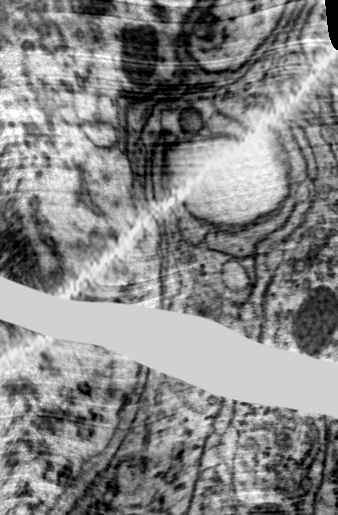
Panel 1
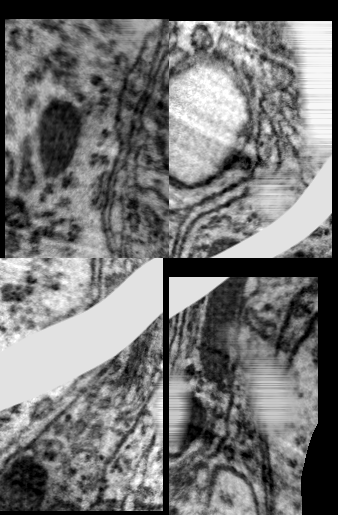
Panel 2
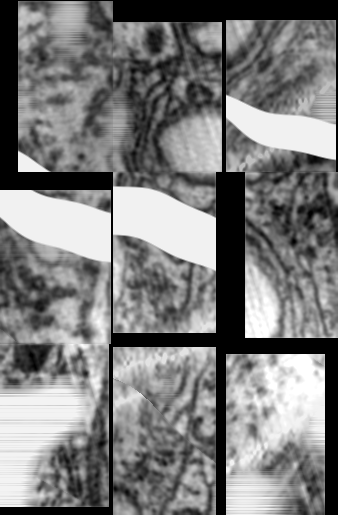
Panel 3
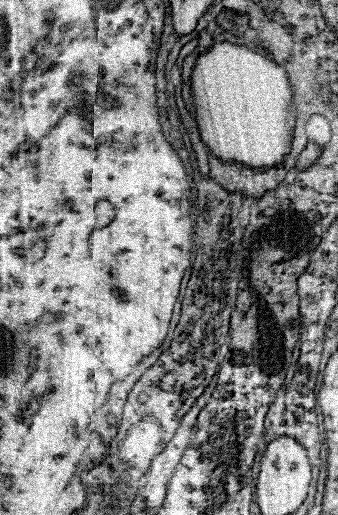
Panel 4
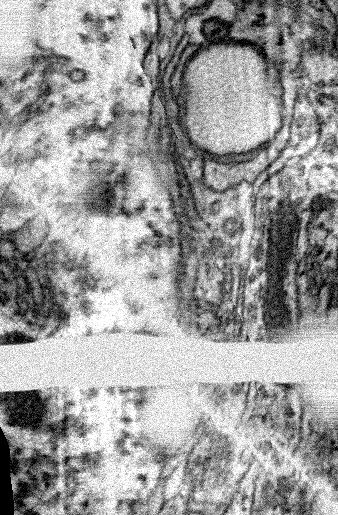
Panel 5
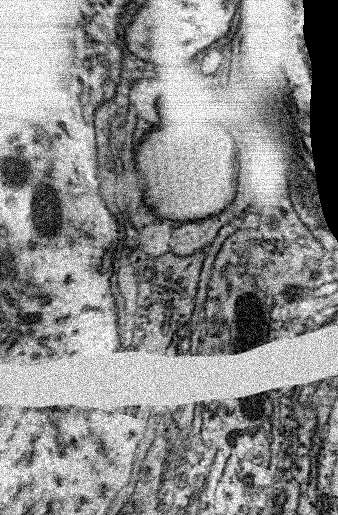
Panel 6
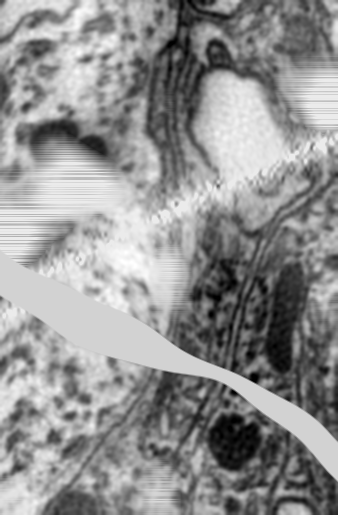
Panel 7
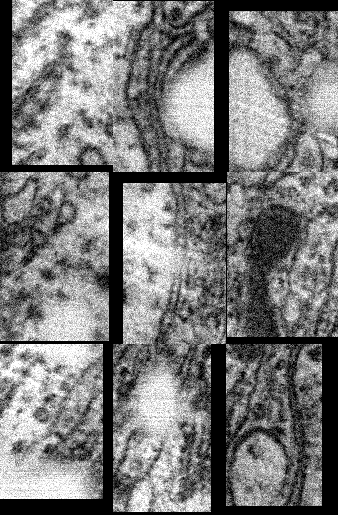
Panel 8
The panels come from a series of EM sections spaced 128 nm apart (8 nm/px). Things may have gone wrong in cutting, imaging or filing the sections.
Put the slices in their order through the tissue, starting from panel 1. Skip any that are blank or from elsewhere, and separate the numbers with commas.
1, 3, 6, 7, 2, 5, 8, 4

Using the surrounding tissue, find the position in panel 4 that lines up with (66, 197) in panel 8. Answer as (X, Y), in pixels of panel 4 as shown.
(81, 243)

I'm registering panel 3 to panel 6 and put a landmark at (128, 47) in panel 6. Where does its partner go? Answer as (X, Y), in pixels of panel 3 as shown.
(176, 28)

